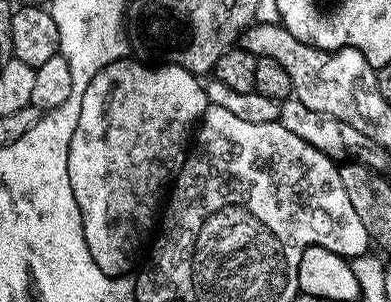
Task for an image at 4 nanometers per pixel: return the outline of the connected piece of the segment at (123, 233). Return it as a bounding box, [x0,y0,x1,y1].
[68,58,207,277]

